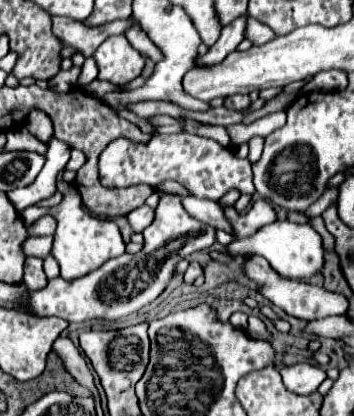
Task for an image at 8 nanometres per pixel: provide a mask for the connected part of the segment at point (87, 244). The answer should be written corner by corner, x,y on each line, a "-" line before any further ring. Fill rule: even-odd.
59,180
57,188
63,194
63,202
59,206
50,208
31,206
23,210
20,217
26,226
28,226
28,221
40,218
40,211
49,211
49,214
53,214
57,218
57,232
55,232
55,238
53,238
51,256
59,262
61,276
65,280
75,280
79,276
93,272
95,268
99,268
109,258
123,254
125,242
123,242
121,232
119,232
119,228
113,220
97,218
87,208
81,206
81,196
79,196
79,192
73,184
65,184
63,180

